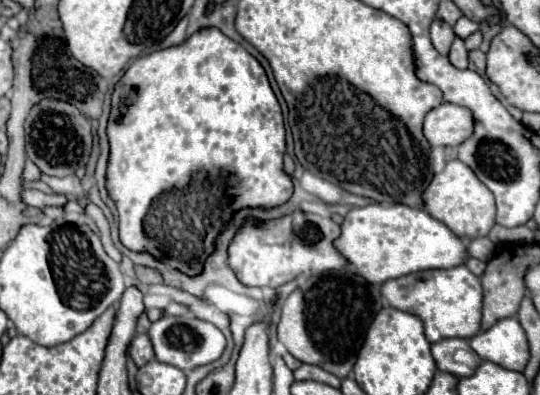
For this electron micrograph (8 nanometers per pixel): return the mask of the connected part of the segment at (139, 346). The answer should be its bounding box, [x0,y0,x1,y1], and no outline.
[130,335,154,367]

